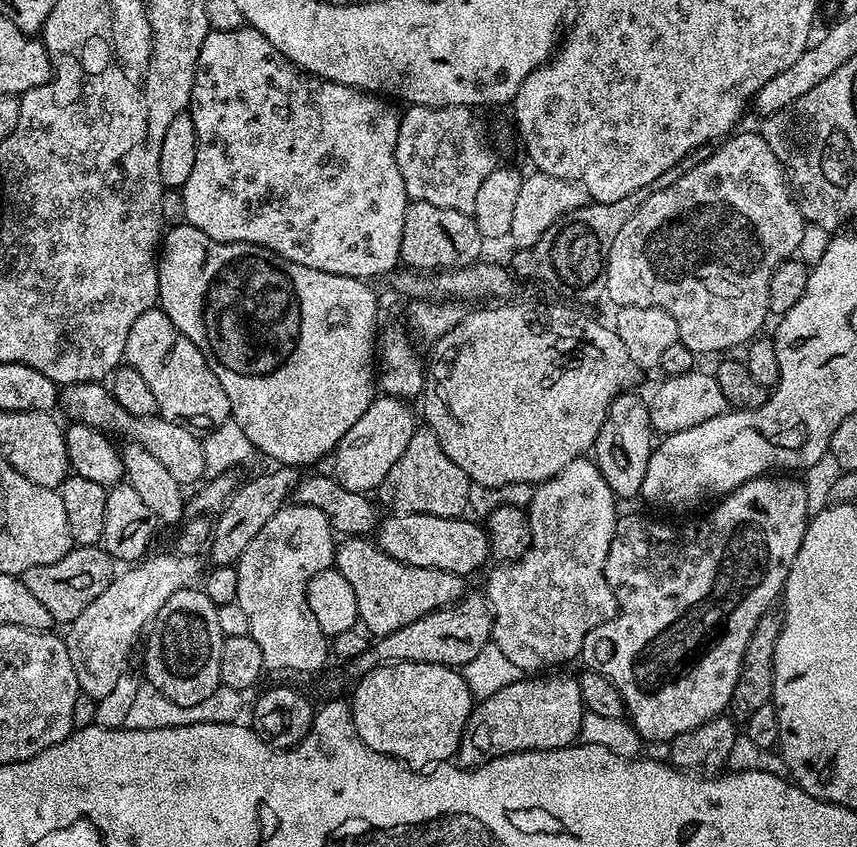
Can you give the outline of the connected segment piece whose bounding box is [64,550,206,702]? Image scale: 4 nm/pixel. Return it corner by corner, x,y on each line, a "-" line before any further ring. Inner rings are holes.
172,550
151,556
113,576
110,586
67,625
64,641
70,650
70,662
74,662
74,674
78,674
80,691
98,702
104,702
119,686
128,668
128,655
136,644
136,635
156,619
158,610
170,602
170,594
193,587
206,572
204,556
178,556

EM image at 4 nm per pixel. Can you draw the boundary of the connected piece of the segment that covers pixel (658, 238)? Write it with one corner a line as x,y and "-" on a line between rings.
740,132
729,135
719,145
720,149
709,151
707,158
700,164
695,164
674,186
666,186
666,190
649,191
646,202
634,210
630,222
618,230
618,238
614,238
614,246
610,246
610,258
604,271
604,290
607,299
613,300
613,305
626,306
654,306
658,310
666,310
674,322
678,322
680,343
686,345
690,351
697,354
703,352
724,352
727,348
747,345
761,330
764,319
769,319
768,295
770,294
770,278
774,270
784,260
795,257
799,242
802,240
803,228
806,223
804,215
798,210
792,193
788,187
788,178
784,175
784,167
774,158
774,150
765,142
763,135
756,132

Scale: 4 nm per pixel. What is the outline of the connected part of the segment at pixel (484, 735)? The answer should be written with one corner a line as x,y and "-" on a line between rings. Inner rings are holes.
536,674
531,678
521,678
510,686
502,686
498,694
479,701
473,707
470,718
464,727
460,739
458,764
462,768
477,768
480,764
489,764
494,758
511,752
533,752
534,750
558,750
571,748
577,743
580,727
584,724
586,709
582,702
580,681
573,676
552,676
556,674

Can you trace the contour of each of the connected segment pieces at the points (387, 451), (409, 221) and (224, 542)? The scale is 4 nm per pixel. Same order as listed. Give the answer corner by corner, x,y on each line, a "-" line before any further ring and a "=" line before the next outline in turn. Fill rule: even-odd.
377,395
370,406
366,406
366,414
346,430
334,453
336,481
346,490
354,490
365,494
372,494
379,489
380,484
390,474
390,466
402,458
402,450
406,450
410,438
416,432
418,421
412,417
412,412
405,401
386,396
=
413,200
409,203
402,222
400,247
400,264
405,269
435,274
447,272
450,268
465,268
481,259
480,251
484,247
486,241
478,234
478,226
469,213
430,206
430,202
=
276,466
273,469
273,472
264,472
245,484
243,481
215,517
210,545
210,560
212,556
213,565
235,565
246,546
250,546
254,538
258,538
258,530
262,530
262,526
266,526
266,522
270,522
270,518
274,518
274,514
278,514
278,510
289,503
292,491
302,479
301,473
287,466

